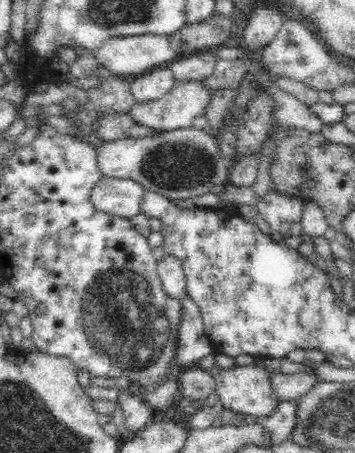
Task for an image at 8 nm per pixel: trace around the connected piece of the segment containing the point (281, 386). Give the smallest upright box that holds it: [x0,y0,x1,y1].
[253,357,318,403]

